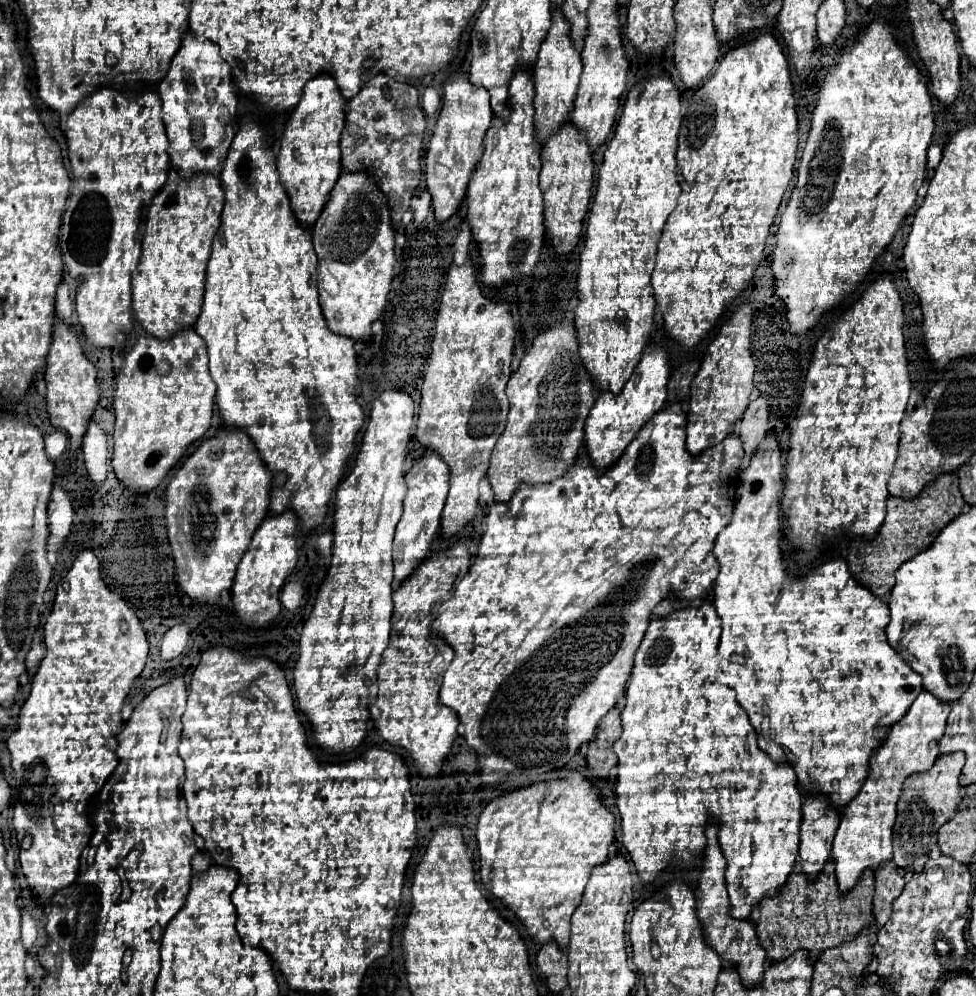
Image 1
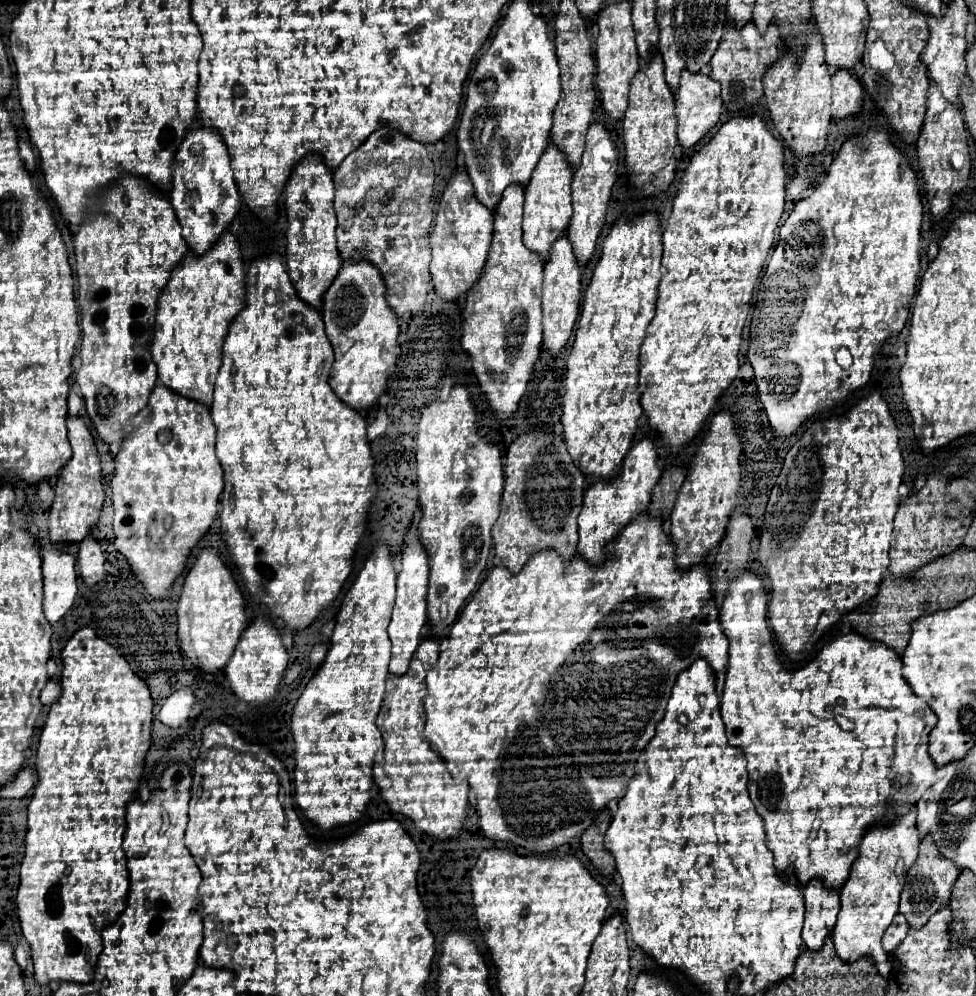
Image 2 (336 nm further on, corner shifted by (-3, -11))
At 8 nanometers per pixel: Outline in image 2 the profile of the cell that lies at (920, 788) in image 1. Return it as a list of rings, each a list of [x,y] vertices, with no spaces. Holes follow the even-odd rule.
[[[927,836],[923,842],[921,842],[921,850],[919,850],[919,858],[917,858],[917,864],[907,872],[907,878],[905,878],[905,886],[903,886],[903,894],[901,894],[901,906],[899,906],[899,912],[907,918],[907,924],[911,928],[921,928],[929,922],[929,918],[933,916],[933,912],[937,912],[937,908],[943,908],[943,906],[949,906],[951,902],[951,890],[953,890],[953,884],[959,876],[959,870],[957,866],[947,860],[947,858],[941,858],[931,836]]]

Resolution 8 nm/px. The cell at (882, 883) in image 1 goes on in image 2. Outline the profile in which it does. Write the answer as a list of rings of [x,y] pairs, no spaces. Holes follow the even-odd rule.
[[[897,914],[895,920],[893,920],[893,924],[885,930],[885,936],[883,936],[883,948],[885,948],[889,954],[893,954],[893,952],[897,950],[897,946],[905,940],[907,930],[909,930],[909,926],[907,926],[905,916],[903,916],[903,914]]]

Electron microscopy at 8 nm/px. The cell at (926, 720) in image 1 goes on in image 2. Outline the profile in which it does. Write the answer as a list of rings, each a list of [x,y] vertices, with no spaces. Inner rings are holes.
[[[911,808],[909,814],[905,814],[895,824],[887,826],[873,826],[861,840],[859,858],[855,860],[849,880],[841,888],[841,910],[839,920],[833,930],[833,944],[835,952],[845,962],[857,962],[859,958],[871,958],[877,972],[883,978],[891,976],[893,964],[889,960],[889,954],[881,946],[881,938],[885,928],[893,922],[897,908],[899,908],[899,896],[903,888],[903,876],[905,872],[915,864],[917,852],[919,852],[919,834],[915,826],[917,810]]]

